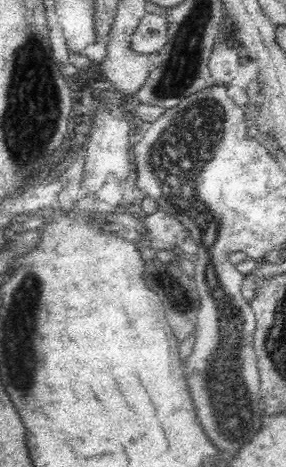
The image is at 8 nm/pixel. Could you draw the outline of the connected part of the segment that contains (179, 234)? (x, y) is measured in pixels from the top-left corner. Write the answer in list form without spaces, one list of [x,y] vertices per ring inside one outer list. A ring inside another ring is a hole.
[[[161,208],[157,212],[149,214],[145,226],[149,230],[151,246],[165,248],[165,250],[173,250],[175,246],[179,248],[181,242],[190,235],[181,222],[174,220]]]

